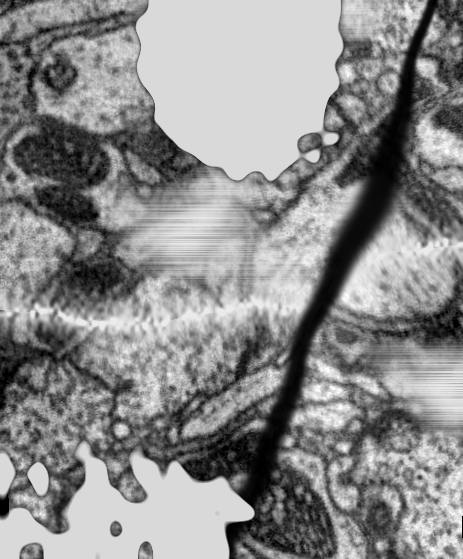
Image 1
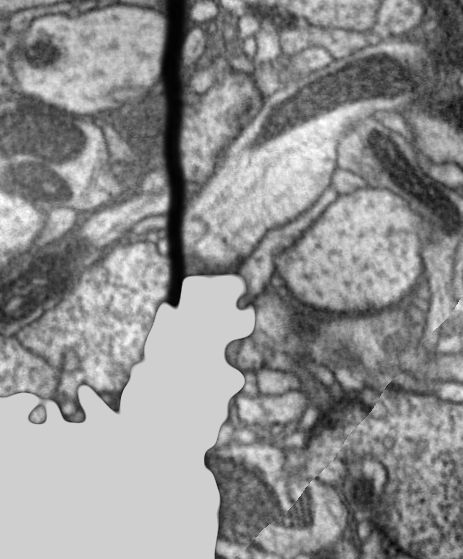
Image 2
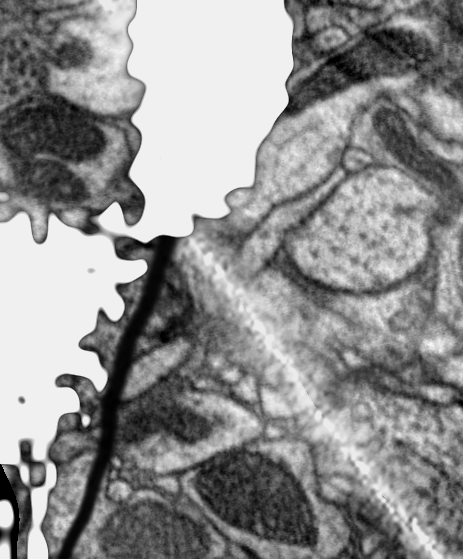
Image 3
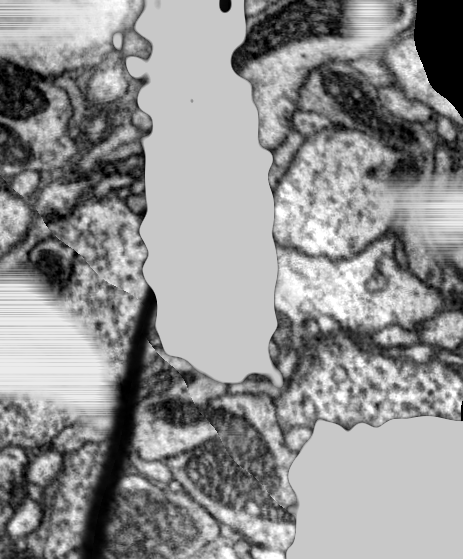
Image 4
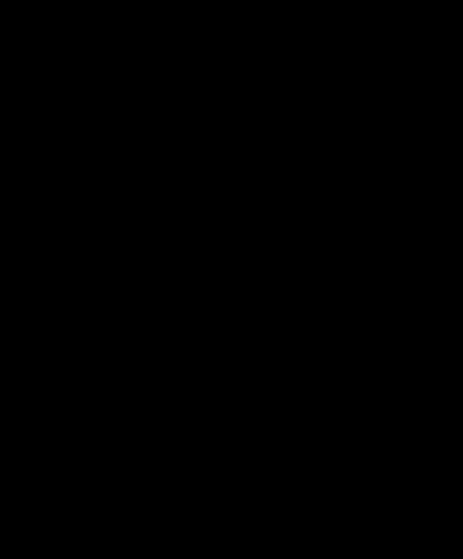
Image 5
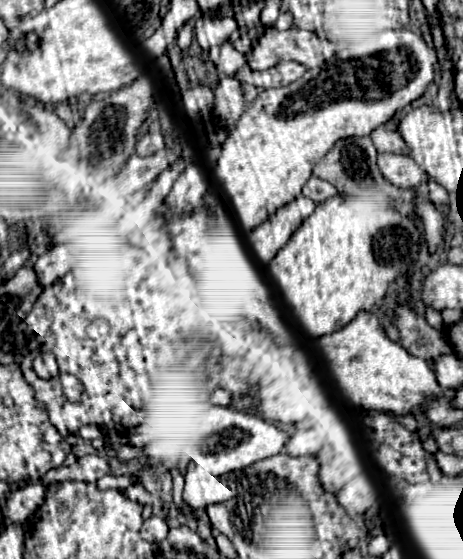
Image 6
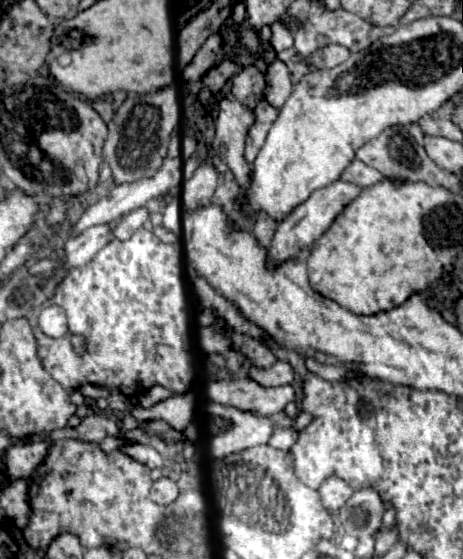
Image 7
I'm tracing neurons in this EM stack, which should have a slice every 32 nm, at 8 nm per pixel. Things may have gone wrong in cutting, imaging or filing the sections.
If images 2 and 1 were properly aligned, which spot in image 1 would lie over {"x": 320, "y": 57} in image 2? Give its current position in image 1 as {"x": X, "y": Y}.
{"x": 393, "y": 83}

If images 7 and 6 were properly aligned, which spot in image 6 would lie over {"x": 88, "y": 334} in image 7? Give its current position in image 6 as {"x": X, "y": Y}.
{"x": 80, "y": 377}

